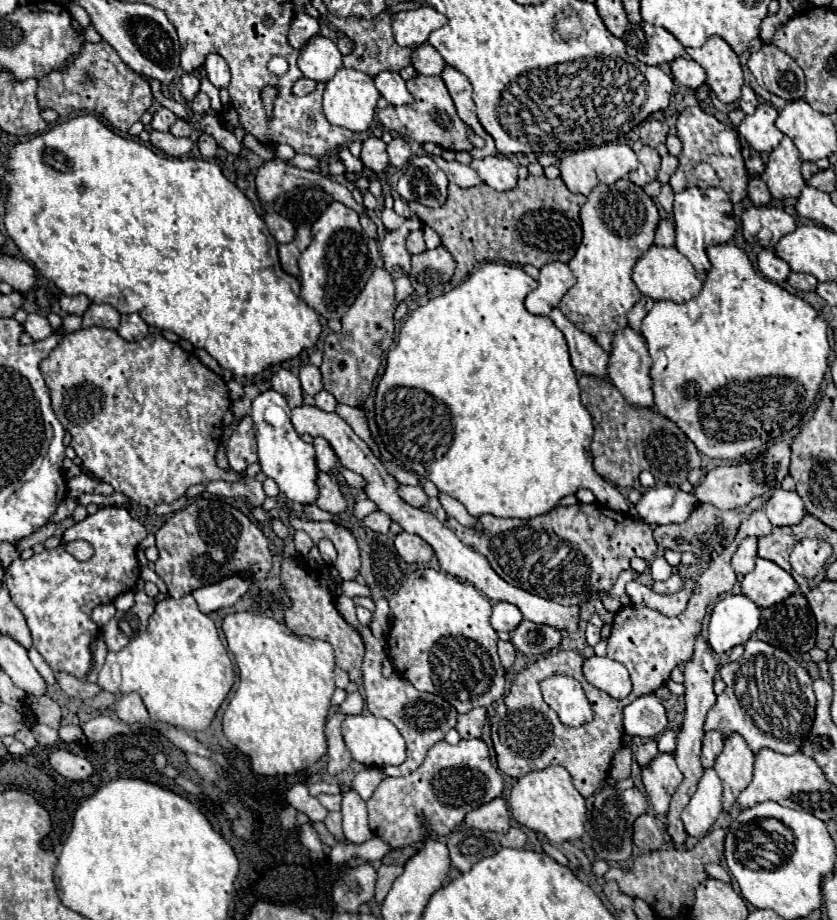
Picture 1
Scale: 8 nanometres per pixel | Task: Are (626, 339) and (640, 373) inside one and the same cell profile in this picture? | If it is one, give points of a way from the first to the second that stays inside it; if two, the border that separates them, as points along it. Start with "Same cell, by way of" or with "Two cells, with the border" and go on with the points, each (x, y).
Same cell, by way of (624, 347), (635, 376)

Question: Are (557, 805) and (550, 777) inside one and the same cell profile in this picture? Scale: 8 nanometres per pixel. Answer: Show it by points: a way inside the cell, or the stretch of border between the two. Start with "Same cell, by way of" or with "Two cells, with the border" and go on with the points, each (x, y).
Same cell, by way of (558, 794)

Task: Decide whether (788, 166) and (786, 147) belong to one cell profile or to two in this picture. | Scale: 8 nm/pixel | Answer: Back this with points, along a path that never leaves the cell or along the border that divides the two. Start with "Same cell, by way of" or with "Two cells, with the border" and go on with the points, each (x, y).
Same cell, by way of (789, 162)

